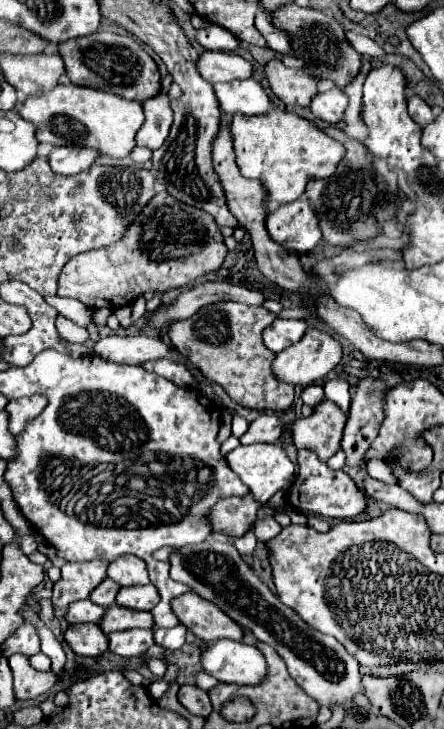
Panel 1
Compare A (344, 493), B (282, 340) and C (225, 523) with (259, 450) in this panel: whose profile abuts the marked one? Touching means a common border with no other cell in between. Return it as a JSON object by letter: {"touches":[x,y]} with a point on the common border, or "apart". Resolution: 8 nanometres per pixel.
{"A":{"touches":[292,481]},"B":"apart","C":{"touches":[255,498]}}

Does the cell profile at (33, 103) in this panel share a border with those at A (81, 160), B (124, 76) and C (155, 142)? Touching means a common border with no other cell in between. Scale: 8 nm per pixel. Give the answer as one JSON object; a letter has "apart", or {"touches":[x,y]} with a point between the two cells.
{"A":{"touches":[80,145]},"B":{"touches":[104,90]},"C":{"touches":[141,125]}}

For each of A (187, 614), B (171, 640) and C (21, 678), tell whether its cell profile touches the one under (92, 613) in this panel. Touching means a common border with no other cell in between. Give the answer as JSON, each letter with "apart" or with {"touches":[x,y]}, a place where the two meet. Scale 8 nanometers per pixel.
{"A":"apart","B":"apart","C":"apart"}

